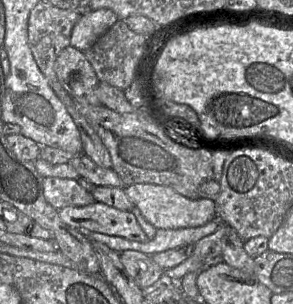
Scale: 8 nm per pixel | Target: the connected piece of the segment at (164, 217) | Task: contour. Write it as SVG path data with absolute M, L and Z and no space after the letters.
M140 183L126 186L124 191L143 217L156 229L179 229L202 226L216 217L215 202L208 198L189 199L172 188Z

